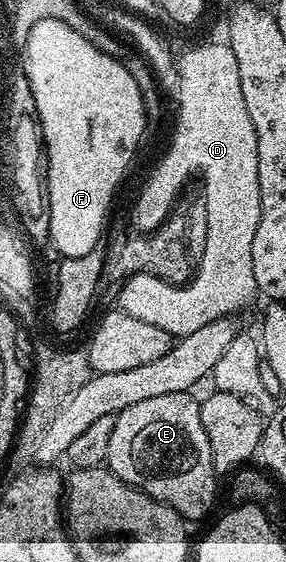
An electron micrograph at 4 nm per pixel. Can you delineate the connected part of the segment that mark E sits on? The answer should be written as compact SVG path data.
M192 392L161 394L158 398L145 398L134 406L126 406L126 410L116 416L106 461L108 471L114 473L123 484L170 506L188 522L202 519L211 510L212 503L216 500L218 480L210 450L210 438L206 438L206 428L202 426L200 400L194 397Z

